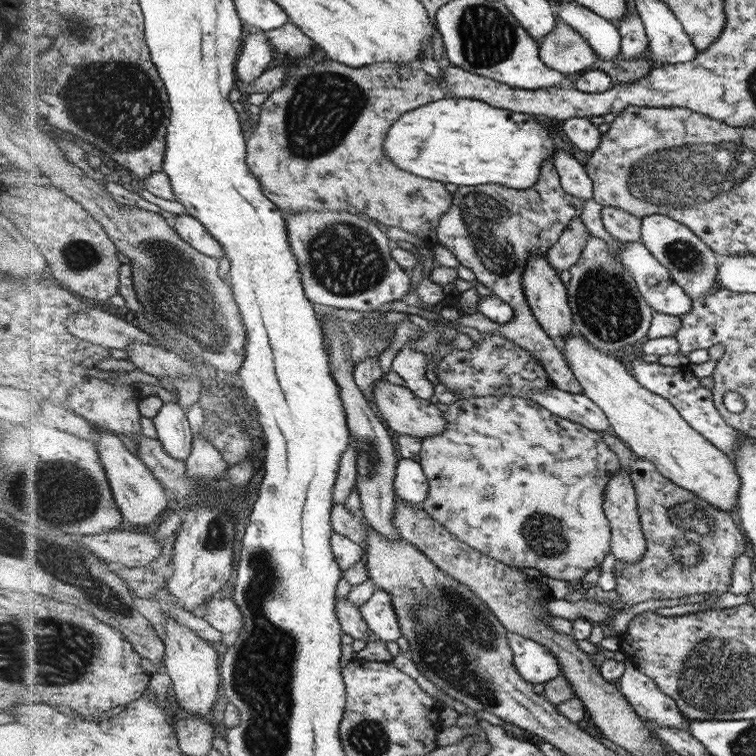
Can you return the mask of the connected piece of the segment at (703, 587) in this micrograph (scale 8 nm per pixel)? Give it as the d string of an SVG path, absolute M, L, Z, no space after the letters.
M638 459L632 462L630 467L641 529L646 538L646 553L642 561L632 563L628 567L624 562L617 561L614 568L616 576L614 592L618 592L618 595L614 597L614 602L629 608L649 600L679 599L692 594L715 594L716 597L726 594L733 582L734 560L746 550L746 540L740 528L734 524L730 513L715 507L691 490L678 486L666 478L649 460Z

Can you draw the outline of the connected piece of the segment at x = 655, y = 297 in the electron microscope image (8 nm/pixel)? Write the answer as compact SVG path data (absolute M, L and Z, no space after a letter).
M620 241L620 247L617 249L610 245L608 247L610 247L613 256L633 275L637 286L640 288L642 298L646 299L646 302L653 307L656 313L661 312L662 314L681 317L693 308L694 300L685 293L684 287L672 277L669 270L662 266L661 261L642 242L623 243Z

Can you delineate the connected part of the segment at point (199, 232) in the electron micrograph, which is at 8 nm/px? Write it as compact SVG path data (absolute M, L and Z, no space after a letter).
M184 213L175 216L173 223L182 238L194 248L214 258L228 258L225 246L194 215Z

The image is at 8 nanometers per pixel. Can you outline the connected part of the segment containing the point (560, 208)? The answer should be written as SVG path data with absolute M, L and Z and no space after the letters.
M553 160L543 162L541 176L533 188L527 190L517 190L508 188L503 184L485 184L478 186L459 186L453 195L453 205L449 212L439 220L437 229L438 244L446 247L456 258L459 264L470 268L476 275L477 281L489 288L494 295L513 307L513 320L506 325L492 322L480 312L475 314L463 314L462 325L474 328L480 333L502 334L506 340L524 347L530 351L543 364L550 380L554 382L554 387L570 392L572 394L583 394L584 387L578 382L576 375L565 359L558 344L546 334L541 323L537 321L533 309L529 306L525 297L524 270L528 265L529 256L532 253L546 255L548 250L556 244L561 234L572 224L573 218L580 217L584 208L584 200L574 197L561 186L560 175Z

